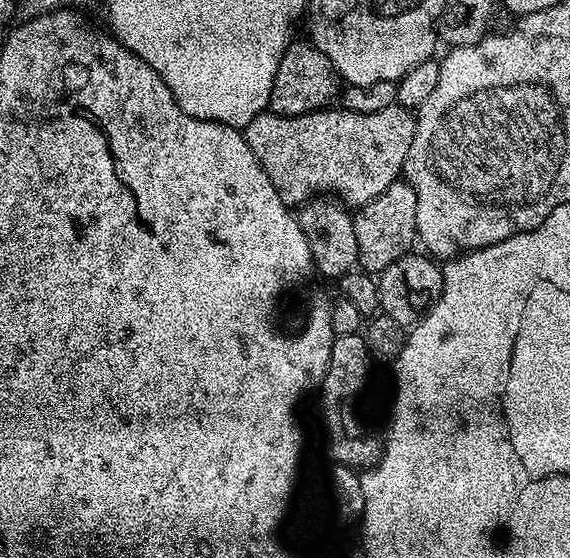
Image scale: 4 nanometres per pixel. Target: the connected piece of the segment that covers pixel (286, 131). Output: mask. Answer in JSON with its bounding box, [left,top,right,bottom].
[242,104,416,207]

